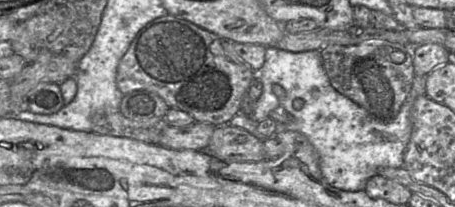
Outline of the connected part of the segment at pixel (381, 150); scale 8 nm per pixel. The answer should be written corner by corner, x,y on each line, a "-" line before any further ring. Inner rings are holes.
267,47
265,62
256,77
262,82
263,90
255,102
252,115
248,117
239,111
229,122
230,125
256,137
258,124
269,118
273,110
282,107
290,116
287,131
299,132
307,138
318,155
323,178
328,185
341,191
364,190
367,181
379,169
403,168
404,153
412,132
413,105
419,96
426,95
424,89
416,86
416,78
397,117
390,123
383,123
333,88
317,50
294,53
-
274,85
283,88
283,100
274,94

